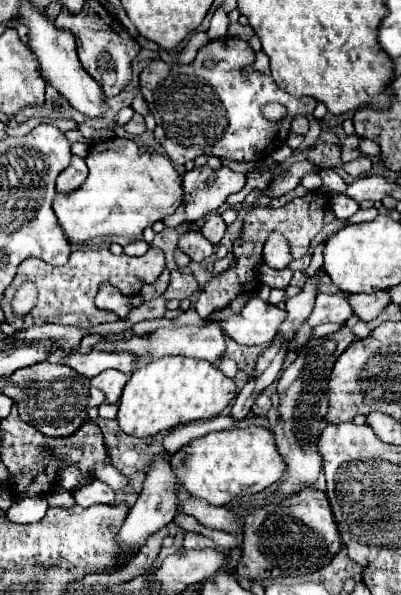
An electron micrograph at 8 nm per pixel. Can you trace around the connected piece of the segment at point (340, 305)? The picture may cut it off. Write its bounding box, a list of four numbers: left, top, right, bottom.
[307,294,353,326]

